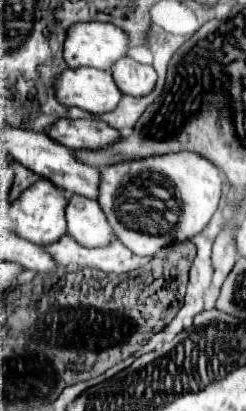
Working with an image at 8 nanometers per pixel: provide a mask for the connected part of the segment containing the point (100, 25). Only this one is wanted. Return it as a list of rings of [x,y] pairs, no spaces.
[[[83,22],[83,24],[75,24],[71,26],[71,30],[67,32],[67,40],[65,40],[65,62],[69,64],[69,68],[81,68],[81,66],[91,66],[103,72],[109,72],[111,66],[125,58],[129,54],[129,34],[123,32],[119,26],[109,24],[109,22]]]

